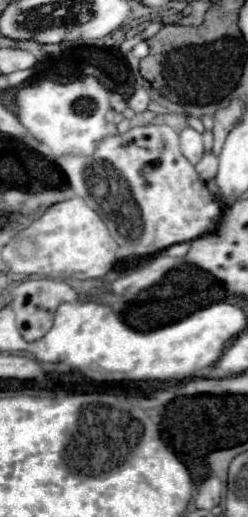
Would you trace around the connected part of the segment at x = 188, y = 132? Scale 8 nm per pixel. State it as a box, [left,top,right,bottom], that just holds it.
[180,128,204,164]

